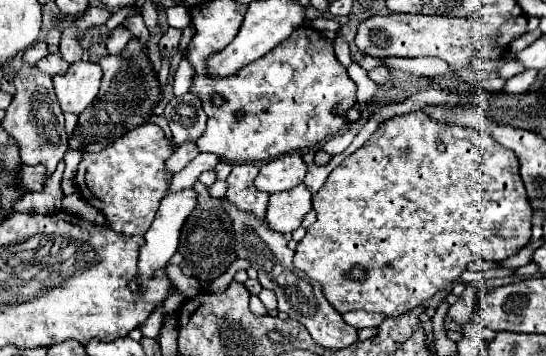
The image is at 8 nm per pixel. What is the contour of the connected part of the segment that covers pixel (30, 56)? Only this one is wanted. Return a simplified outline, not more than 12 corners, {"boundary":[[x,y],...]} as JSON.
{"boundary":[[45,41],[31,45],[23,53],[23,61],[33,67],[47,51]]}

